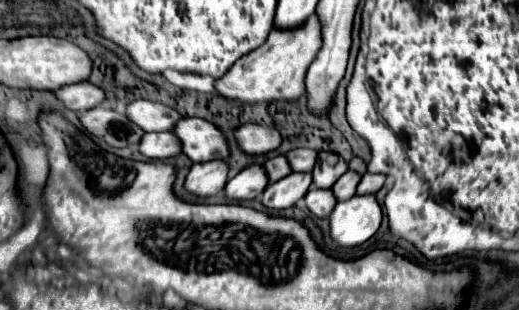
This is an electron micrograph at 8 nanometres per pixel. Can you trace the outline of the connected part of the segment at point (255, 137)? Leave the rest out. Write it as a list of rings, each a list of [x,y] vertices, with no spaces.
[[[244,124],[236,130],[238,144],[248,154],[266,154],[282,144],[282,134],[272,126]]]

